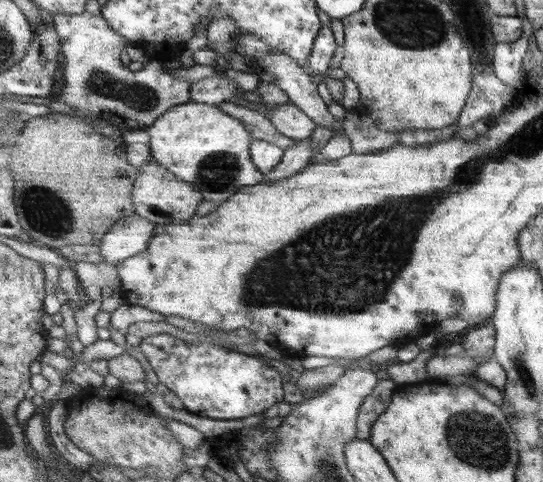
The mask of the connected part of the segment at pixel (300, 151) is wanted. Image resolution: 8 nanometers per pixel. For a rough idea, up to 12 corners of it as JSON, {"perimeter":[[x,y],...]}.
{"perimeter":[[309,138],[296,140],[264,181],[293,177],[314,156]]}

